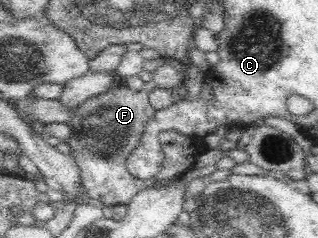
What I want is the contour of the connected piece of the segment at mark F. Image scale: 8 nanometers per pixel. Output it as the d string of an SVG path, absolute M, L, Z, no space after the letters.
M125 82L77 106L76 114L67 122L71 137L64 142L70 146L69 156L79 167L79 181L87 198L99 200L106 206L118 203L128 206L141 190L153 185L151 180L135 178L127 170L126 160L143 142L147 122L154 114L148 92L132 90Z

